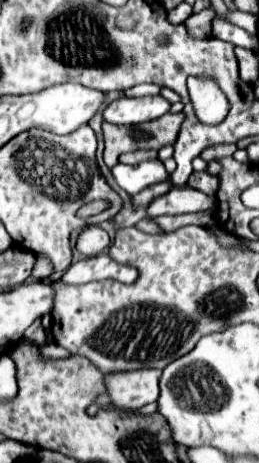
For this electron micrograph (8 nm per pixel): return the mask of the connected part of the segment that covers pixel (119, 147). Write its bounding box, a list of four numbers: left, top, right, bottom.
[104,113,184,167]

